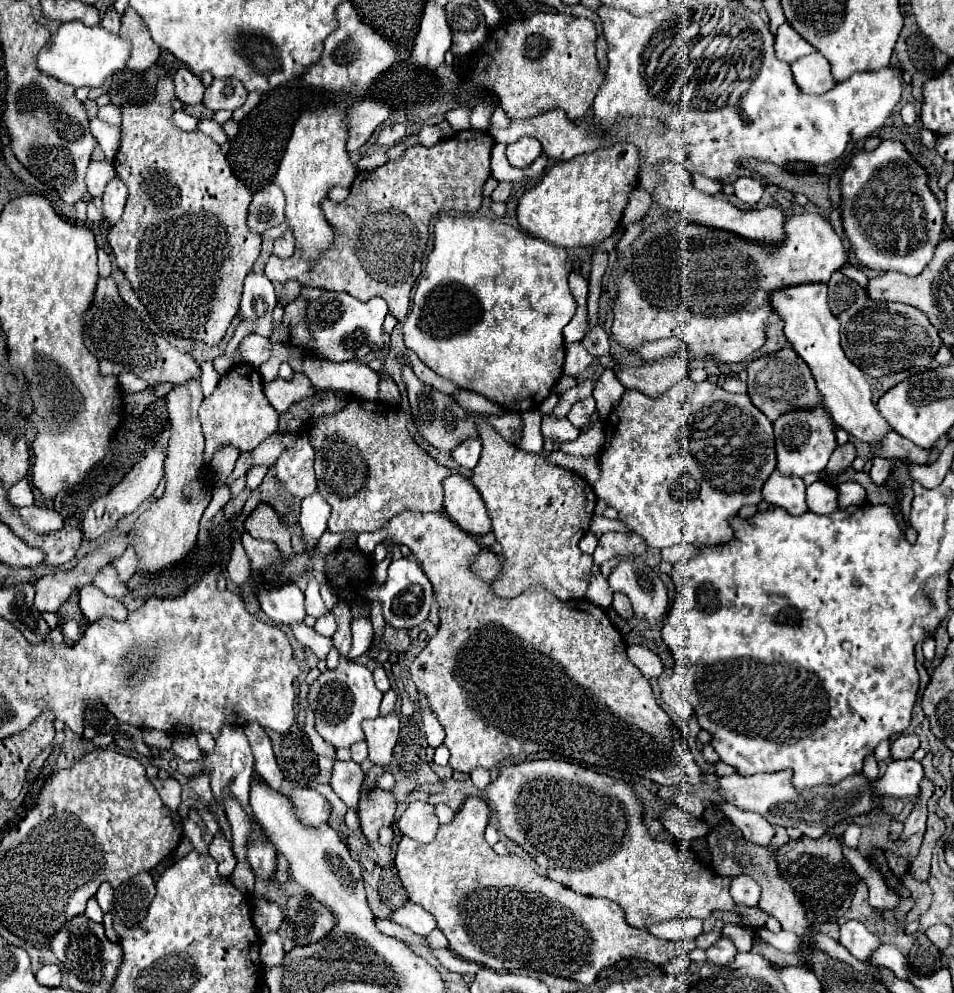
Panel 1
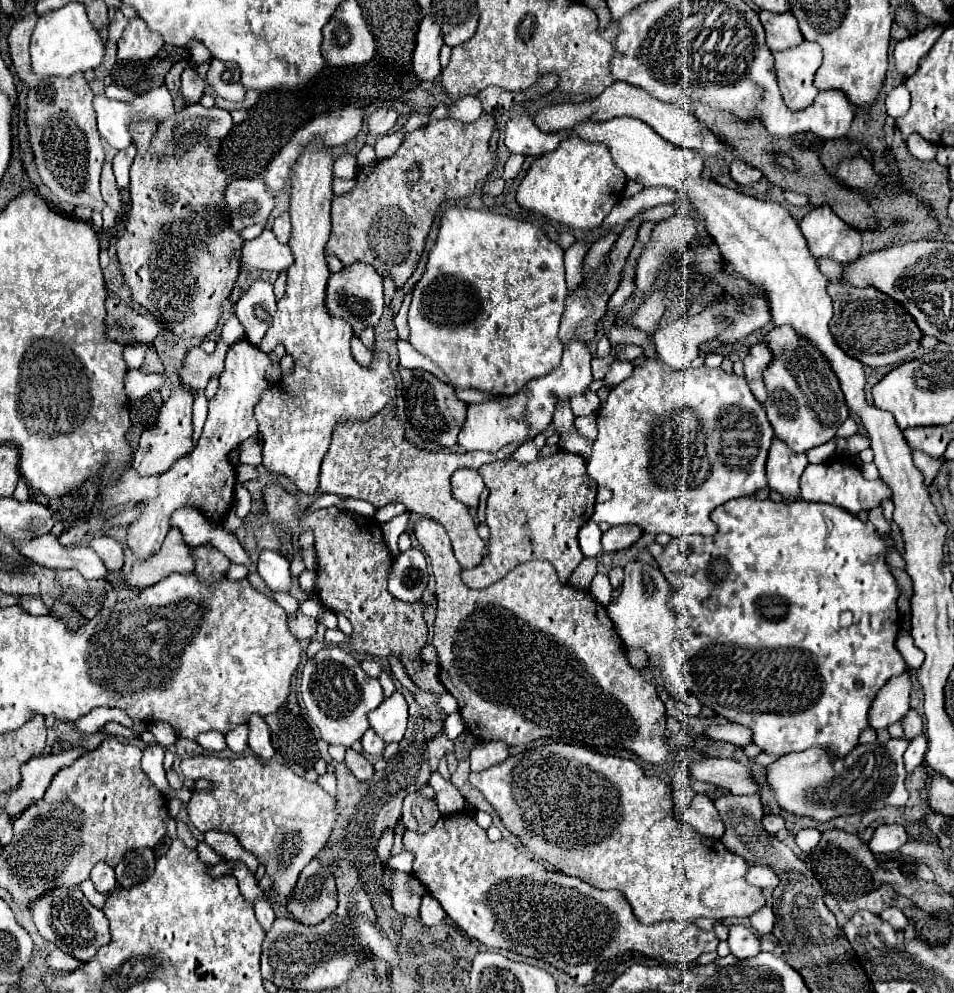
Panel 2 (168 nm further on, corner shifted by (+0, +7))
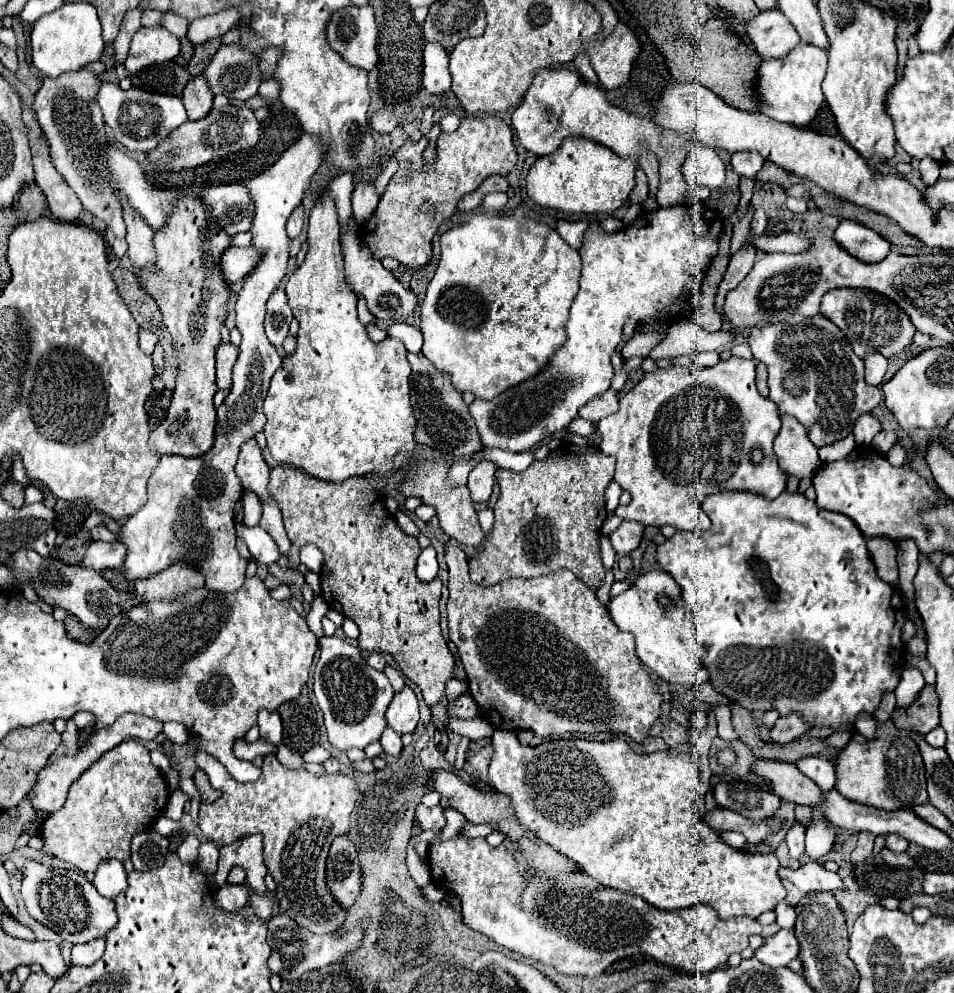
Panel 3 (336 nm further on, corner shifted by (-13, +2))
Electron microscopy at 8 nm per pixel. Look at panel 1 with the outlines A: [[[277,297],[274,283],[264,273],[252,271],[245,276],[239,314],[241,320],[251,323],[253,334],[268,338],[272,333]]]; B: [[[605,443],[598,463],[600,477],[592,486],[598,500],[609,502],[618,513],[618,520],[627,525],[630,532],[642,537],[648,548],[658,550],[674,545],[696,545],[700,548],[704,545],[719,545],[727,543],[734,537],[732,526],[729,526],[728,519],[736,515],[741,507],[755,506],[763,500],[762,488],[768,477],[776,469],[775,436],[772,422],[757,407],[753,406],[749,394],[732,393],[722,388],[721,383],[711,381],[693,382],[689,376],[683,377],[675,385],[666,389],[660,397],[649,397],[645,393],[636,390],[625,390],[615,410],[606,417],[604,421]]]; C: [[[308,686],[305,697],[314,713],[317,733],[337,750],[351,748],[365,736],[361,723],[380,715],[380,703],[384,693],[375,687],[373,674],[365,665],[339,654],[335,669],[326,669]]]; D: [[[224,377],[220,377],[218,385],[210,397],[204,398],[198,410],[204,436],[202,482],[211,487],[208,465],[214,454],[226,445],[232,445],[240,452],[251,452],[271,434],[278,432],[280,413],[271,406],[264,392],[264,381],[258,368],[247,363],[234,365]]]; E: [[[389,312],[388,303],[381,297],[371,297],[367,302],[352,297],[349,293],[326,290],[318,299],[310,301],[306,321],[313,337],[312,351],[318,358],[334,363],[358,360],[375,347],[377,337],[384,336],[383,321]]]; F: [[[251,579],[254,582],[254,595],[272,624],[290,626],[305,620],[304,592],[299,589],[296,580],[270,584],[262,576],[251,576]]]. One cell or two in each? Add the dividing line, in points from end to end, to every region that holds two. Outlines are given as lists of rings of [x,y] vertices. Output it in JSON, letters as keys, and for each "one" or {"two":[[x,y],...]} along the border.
{"A":"one","B":"one","C":"one","D":"one","E":"one","F":"one"}

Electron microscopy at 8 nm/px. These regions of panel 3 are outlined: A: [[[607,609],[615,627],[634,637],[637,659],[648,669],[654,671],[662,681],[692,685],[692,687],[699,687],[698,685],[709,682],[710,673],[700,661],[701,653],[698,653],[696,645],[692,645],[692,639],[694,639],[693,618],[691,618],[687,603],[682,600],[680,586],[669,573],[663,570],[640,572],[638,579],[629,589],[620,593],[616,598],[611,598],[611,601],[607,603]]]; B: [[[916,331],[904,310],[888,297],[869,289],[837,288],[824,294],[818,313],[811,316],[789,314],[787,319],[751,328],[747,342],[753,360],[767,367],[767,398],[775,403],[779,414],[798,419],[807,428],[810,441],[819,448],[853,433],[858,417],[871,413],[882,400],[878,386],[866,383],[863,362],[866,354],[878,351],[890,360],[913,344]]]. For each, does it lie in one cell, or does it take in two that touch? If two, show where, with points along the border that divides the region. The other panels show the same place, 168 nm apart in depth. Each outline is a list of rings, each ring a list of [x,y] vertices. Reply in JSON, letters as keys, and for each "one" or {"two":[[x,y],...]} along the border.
{"A":"one","B":{"two":[[818,312],[829,318],[841,330],[853,351],[862,358]]}}

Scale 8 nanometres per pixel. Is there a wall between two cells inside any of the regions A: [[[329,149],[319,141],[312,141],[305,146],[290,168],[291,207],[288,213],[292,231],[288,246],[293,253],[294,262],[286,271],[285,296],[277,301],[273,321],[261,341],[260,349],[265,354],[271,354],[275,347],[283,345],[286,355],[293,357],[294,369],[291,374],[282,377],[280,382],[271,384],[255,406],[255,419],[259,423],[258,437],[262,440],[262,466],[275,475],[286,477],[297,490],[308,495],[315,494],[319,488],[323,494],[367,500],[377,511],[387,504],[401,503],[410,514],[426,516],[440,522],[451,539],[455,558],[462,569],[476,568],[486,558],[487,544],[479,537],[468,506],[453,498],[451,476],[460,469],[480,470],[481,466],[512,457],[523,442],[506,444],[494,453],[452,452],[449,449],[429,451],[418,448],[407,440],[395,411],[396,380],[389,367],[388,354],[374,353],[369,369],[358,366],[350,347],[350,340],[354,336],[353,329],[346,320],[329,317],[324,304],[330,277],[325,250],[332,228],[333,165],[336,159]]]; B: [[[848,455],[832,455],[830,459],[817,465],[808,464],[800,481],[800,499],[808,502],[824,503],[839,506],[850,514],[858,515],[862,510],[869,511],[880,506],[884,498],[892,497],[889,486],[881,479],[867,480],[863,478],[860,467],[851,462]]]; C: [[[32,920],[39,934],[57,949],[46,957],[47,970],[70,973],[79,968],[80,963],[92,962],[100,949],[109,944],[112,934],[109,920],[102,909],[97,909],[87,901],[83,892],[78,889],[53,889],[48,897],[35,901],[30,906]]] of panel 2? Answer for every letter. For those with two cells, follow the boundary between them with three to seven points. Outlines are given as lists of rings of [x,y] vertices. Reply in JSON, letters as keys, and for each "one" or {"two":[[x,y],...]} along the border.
{"A":{"two":[[393,403],[366,420],[343,421],[332,431],[328,449],[320,463],[318,487]]},"B":"one","C":{"two":[[57,949],[72,956],[79,963]]}}

